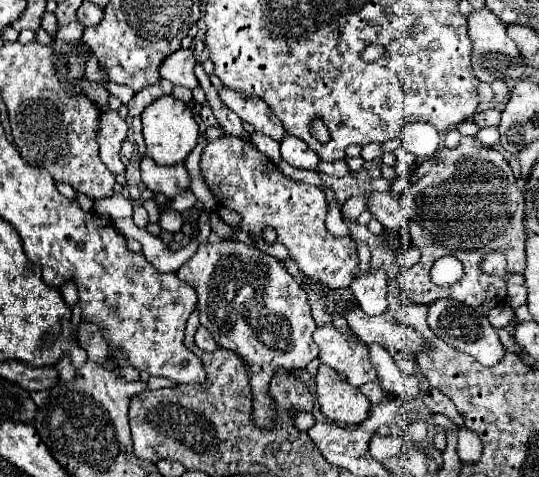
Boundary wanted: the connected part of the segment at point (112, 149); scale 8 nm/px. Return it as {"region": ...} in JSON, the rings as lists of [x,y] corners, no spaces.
{"region":[[[116,111],[104,113],[104,127],[98,133],[100,157],[114,175],[122,175],[126,171],[126,167],[118,159],[118,151],[122,141],[126,139],[126,133],[128,133],[126,119],[122,119]]]}

